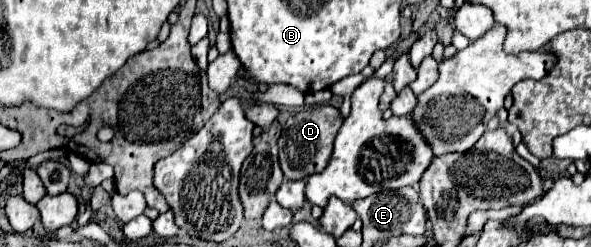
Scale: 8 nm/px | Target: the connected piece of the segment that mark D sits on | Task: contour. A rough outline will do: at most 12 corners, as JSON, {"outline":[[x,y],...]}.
{"outline":[[331,105],[289,117],[279,137],[287,179],[329,163],[343,117]]}

